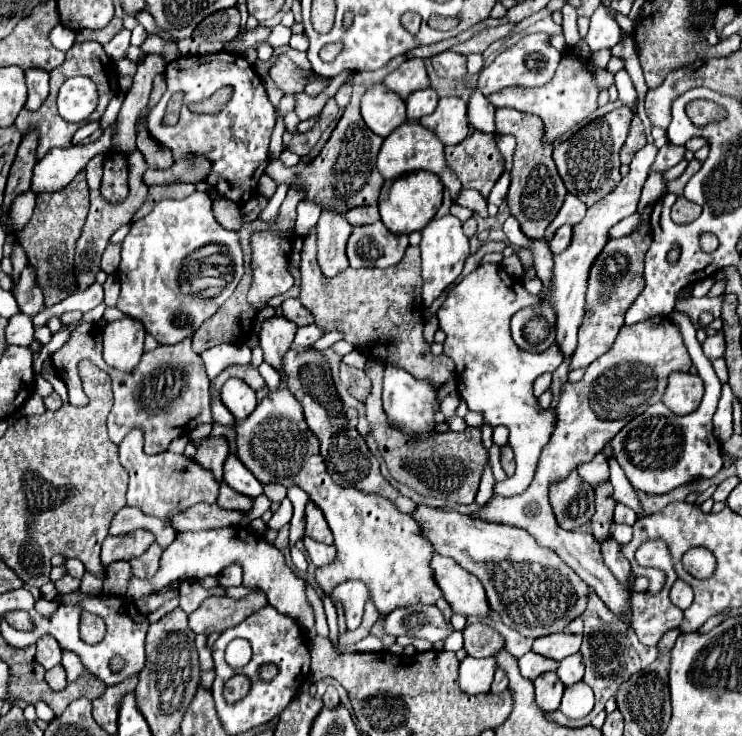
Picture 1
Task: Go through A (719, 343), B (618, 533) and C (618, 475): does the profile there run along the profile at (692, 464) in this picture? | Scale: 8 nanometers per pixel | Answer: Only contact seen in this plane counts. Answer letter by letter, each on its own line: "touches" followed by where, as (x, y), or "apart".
A: touches (705, 354)
B: apart
C: touches (624, 473)

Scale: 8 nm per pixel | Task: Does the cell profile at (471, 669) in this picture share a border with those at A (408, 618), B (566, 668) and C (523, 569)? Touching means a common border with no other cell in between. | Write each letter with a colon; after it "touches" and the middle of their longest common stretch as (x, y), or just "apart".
A: apart
B: apart
C: apart

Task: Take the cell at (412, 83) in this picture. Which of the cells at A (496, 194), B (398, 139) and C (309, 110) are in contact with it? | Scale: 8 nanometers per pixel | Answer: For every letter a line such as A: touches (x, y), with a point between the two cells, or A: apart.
A: apart
B: apart
C: apart

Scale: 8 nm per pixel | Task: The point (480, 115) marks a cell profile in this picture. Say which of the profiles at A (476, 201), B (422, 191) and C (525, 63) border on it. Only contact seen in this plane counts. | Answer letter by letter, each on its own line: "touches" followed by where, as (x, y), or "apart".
A: apart
B: apart
C: touches (481, 93)

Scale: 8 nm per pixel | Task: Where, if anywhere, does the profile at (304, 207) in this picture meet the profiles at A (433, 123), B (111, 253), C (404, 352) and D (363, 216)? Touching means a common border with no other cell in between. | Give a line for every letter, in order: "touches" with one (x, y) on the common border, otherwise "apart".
A: apart
B: apart
C: touches (307, 231)
D: apart

